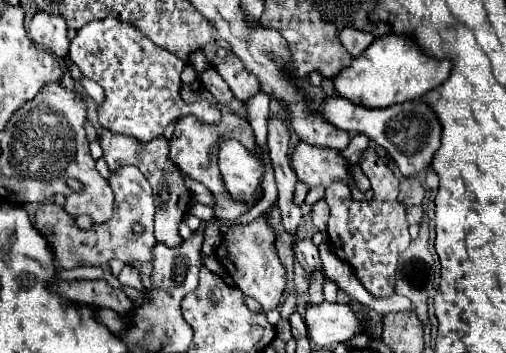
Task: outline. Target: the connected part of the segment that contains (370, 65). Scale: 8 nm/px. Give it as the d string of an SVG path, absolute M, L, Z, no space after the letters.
M382 35L376 37L374 43L356 59L348 69L340 69L340 73L332 79L334 91L338 97L344 97L356 105L368 109L384 109L396 103L420 99L424 93L432 91L440 83L444 83L450 75L450 63L438 61L420 53L416 43L400 35Z

